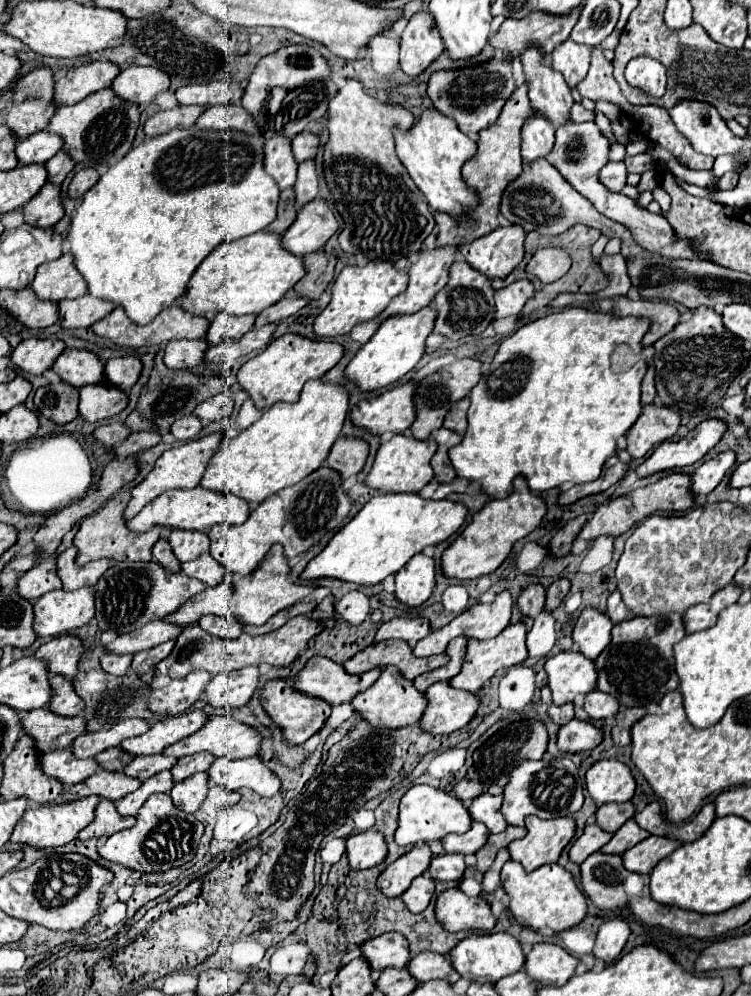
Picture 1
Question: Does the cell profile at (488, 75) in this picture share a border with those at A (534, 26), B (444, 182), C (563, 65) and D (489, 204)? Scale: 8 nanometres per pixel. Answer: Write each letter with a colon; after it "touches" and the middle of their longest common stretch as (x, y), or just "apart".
A: touches (505, 54)
B: touches (454, 121)
C: apart
D: touches (500, 112)

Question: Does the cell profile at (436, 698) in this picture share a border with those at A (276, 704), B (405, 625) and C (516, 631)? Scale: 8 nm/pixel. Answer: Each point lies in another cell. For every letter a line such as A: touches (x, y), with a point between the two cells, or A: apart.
A: apart
B: apart
C: touches (462, 688)

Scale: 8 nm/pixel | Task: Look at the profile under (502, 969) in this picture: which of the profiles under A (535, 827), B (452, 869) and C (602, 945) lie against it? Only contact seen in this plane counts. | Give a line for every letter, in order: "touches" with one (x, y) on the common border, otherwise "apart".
A: apart
B: apart
C: apart

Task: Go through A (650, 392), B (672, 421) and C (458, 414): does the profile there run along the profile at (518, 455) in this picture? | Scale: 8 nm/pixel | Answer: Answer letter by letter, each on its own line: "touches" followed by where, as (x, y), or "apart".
A: touches (641, 386)
B: touches (636, 420)
C: touches (466, 416)

